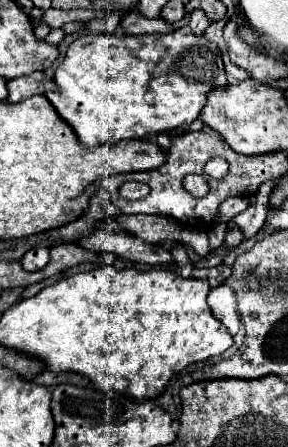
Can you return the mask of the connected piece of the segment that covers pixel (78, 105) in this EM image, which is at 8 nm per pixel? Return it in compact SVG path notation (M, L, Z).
M181 27L167 35L81 35L77 37L55 71L57 91L45 97L57 109L57 115L73 129L77 141L85 147L117 143L121 139L143 139L149 133L163 133L193 123L205 97L213 87L227 85L219 49L205 35L197 37L189 27Z

